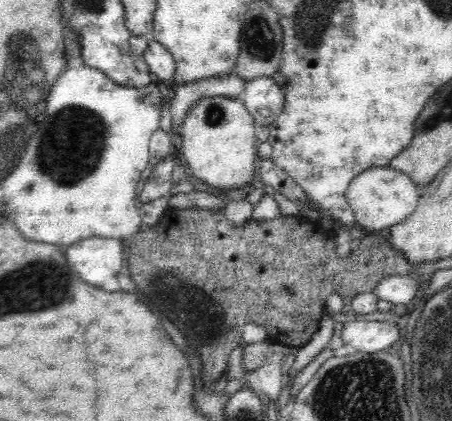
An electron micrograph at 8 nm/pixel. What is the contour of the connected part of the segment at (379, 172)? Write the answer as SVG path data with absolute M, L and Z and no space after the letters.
M389 166L371 168L358 174L348 184L345 192L348 204L352 207L354 218L359 228L368 232L388 231L390 227L403 222L413 214L418 206L420 189L401 171Z

